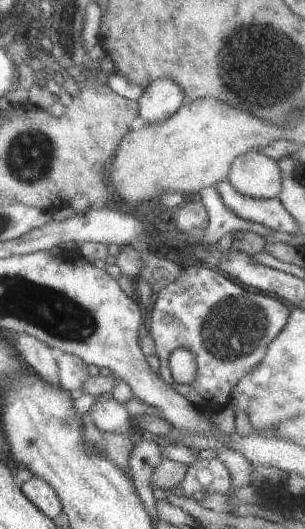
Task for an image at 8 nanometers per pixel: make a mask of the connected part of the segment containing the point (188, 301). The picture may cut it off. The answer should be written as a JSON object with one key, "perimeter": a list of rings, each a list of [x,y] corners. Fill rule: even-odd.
{"perimeter":[[[192,263],[184,265],[179,268],[176,277],[168,285],[157,291],[152,309],[148,313],[146,333],[154,341],[155,355],[159,359],[157,376],[170,384],[176,393],[183,395],[197,409],[204,408],[206,403],[218,394],[220,405],[224,405],[240,378],[250,373],[260,363],[266,346],[280,333],[288,314],[288,307],[274,296],[248,291],[248,288],[208,265]],[[176,348],[186,348],[195,357],[195,376],[189,384],[179,384],[171,378],[168,358]]]}

